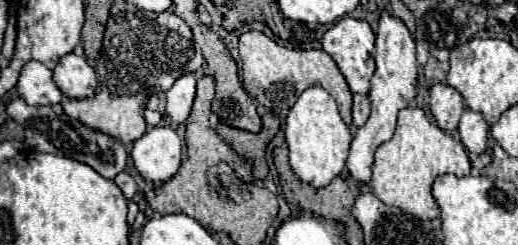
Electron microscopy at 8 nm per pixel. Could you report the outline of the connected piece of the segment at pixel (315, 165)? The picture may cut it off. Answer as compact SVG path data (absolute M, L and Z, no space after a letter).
M312 86L300 94L296 104L288 112L286 142L290 148L290 166L294 174L302 182L314 188L322 188L328 186L330 180L344 170L352 134L340 118L336 100L324 88Z

